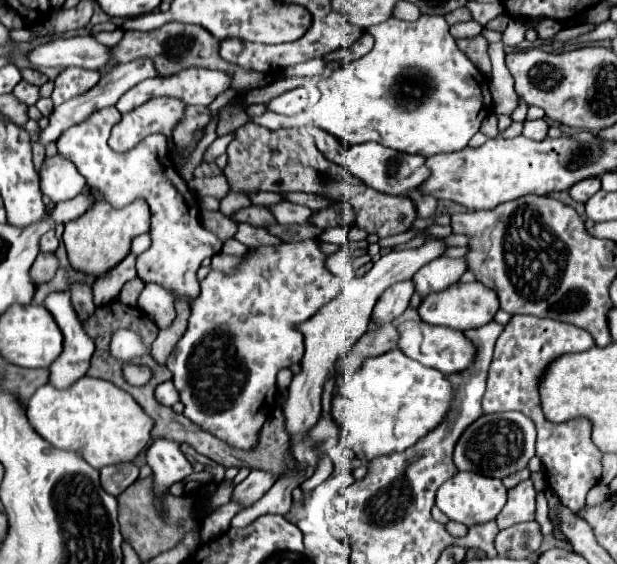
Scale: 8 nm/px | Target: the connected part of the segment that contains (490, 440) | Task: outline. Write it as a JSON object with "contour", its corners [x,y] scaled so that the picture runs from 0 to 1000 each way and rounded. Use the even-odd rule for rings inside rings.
{"contour":[[[809,730],[809,734],[783,734],[770,745],[744,777],[734,816],[744,833],[773,837],[796,848],[818,848],[835,833],[854,826],[854,819],[867,809],[867,752],[844,730]]]}

